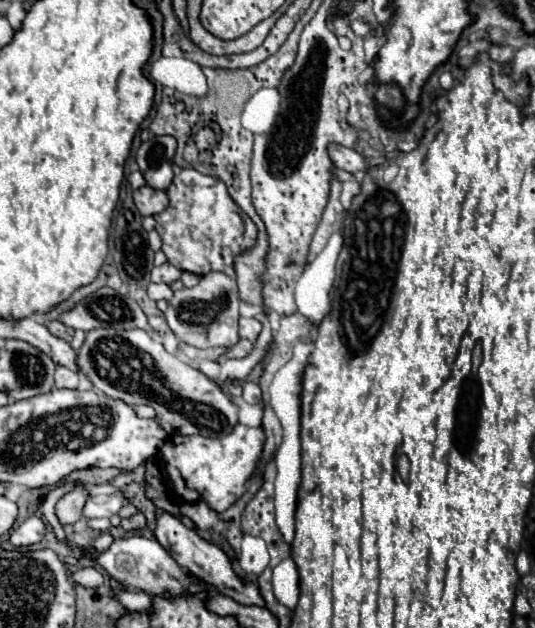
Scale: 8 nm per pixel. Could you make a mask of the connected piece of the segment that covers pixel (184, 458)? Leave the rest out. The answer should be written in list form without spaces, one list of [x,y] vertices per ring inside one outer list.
[[[236,425],[232,433],[222,437],[202,437],[202,435],[170,435],[158,453],[164,473],[170,481],[174,495],[180,501],[196,503],[204,501],[212,511],[224,513],[236,499],[242,497],[244,485],[256,469],[262,453],[264,433],[262,429]]]

